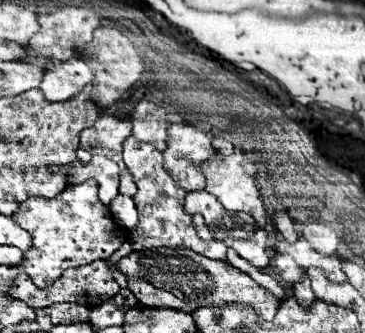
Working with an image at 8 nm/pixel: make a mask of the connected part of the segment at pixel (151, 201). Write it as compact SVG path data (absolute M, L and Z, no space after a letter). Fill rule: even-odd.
M129 137L123 145L123 161L127 169L131 171L135 185L137 185L137 195L133 197L137 211L139 211L139 223L137 227L127 233L127 239L133 243L135 251L141 249L155 249L155 247L187 247L193 249L195 253L201 253L209 259L221 259L227 261L227 247L223 243L205 243L193 225L193 215L189 215L183 207L185 197L189 191L185 191L169 171L163 167L163 153L157 151L149 143L141 143L135 137Z

